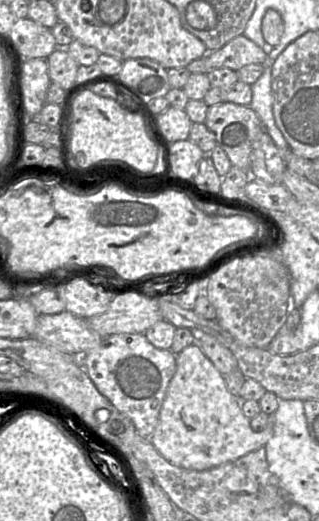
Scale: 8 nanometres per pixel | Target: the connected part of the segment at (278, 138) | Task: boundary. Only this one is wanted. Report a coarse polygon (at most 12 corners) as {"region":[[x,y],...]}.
{"region":[[271,63],[251,85],[249,105],[278,150],[289,145],[273,115]]}

